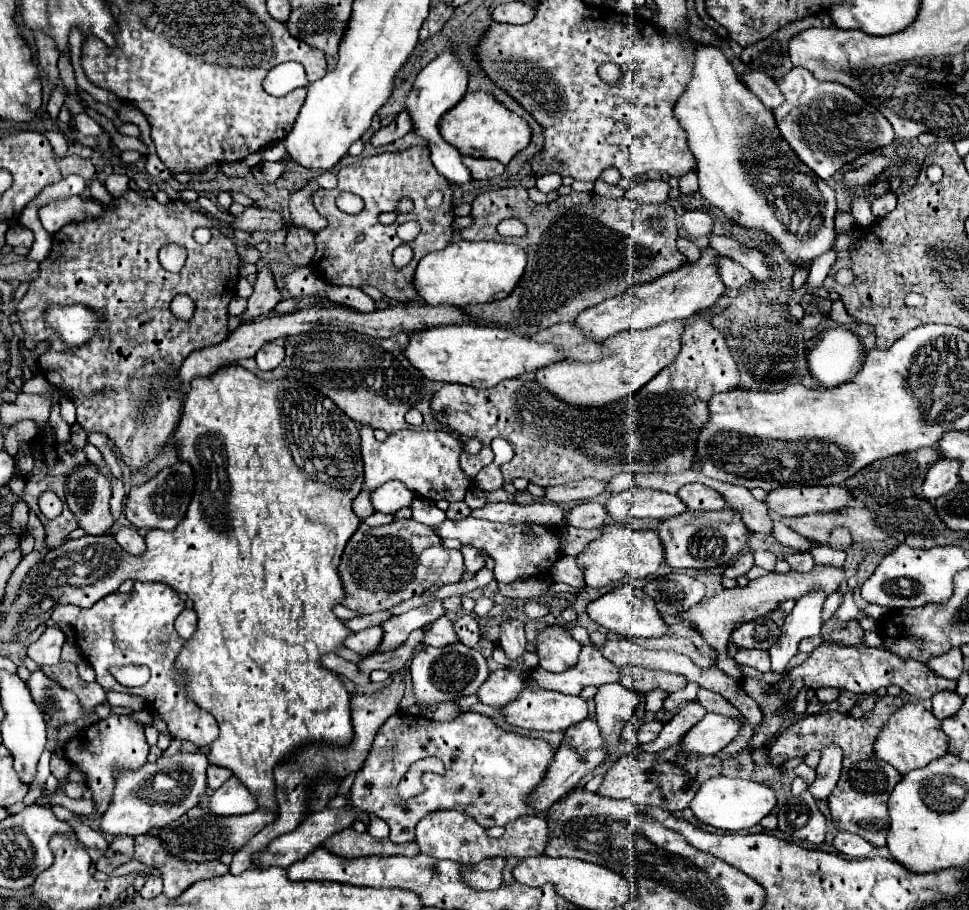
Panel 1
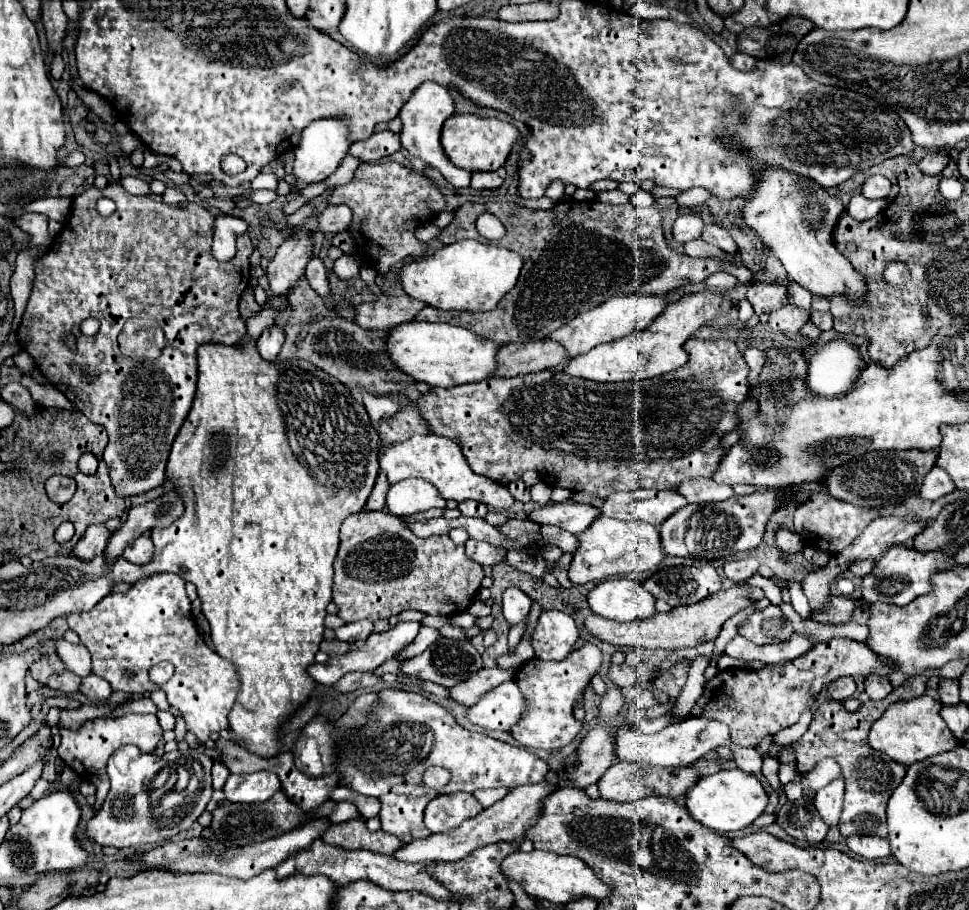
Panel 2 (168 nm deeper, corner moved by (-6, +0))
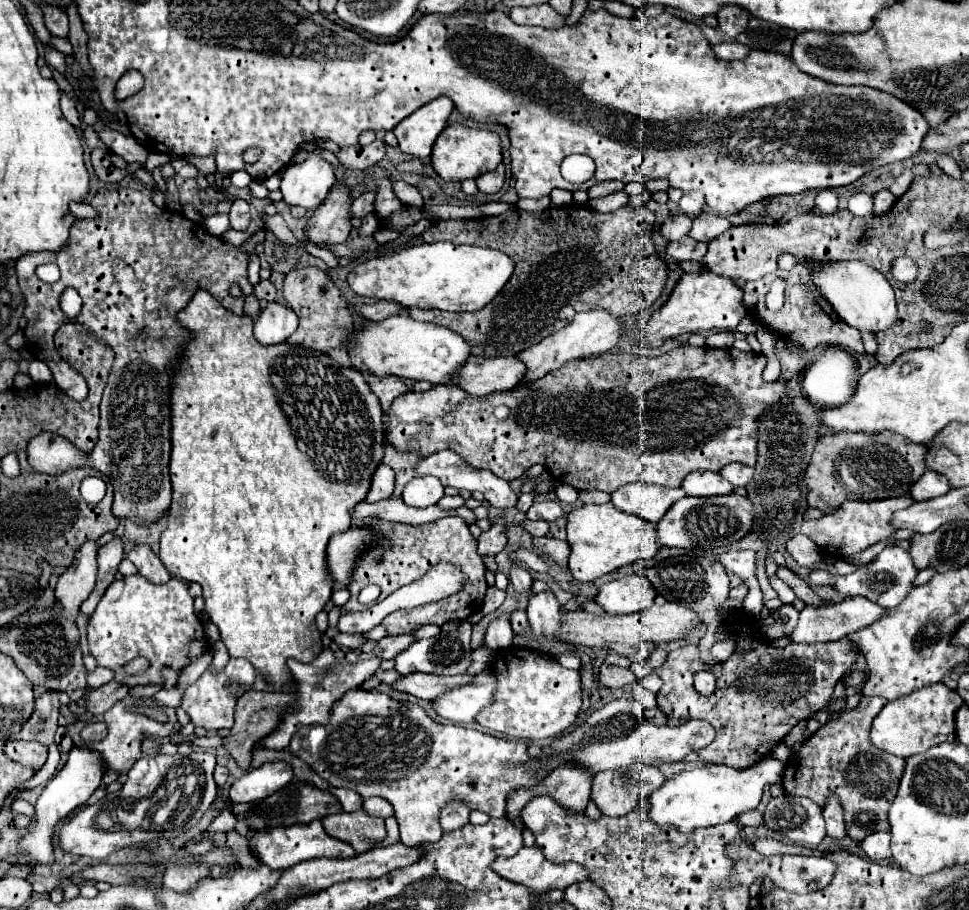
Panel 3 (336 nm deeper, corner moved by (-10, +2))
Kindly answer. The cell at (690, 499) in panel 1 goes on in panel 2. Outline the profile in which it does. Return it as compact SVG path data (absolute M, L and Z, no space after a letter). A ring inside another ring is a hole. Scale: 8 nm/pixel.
M694 478L680 482L676 488L688 502L704 504L704 502L722 502L734 496L734 490L724 484L716 484L712 478Z

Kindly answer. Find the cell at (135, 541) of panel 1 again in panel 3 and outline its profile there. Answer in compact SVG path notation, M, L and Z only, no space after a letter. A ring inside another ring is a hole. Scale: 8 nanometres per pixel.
M146 544L134 546L128 554L128 560L138 568L138 574L144 574L144 578L152 584L166 584L170 580L168 570Z

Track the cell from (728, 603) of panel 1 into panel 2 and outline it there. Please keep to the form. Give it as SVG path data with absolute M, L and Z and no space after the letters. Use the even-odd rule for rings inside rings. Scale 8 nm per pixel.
M732 586L728 590L720 590L718 594L712 594L710 598L704 598L702 602L690 604L690 606L676 606L670 612L664 614L654 614L654 618L648 618L646 622L614 622L600 618L596 614L586 618L586 628L602 638L604 642L610 642L614 646L644 646L644 648L666 648L666 650L682 650L682 648L696 648L698 644L704 642L714 642L720 634L722 624L738 614L740 610L748 608L748 604L754 604L762 598L760 588L750 588L750 586Z

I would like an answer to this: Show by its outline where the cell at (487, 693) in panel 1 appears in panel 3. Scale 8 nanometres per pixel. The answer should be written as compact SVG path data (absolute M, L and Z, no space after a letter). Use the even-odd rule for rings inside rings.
M412 672L406 676L400 676L392 688L412 694L416 698L422 700L432 700L434 696L440 696L442 692L468 684L472 680L472 676L466 674L458 674L458 676L438 676L438 674L424 674L424 672Z

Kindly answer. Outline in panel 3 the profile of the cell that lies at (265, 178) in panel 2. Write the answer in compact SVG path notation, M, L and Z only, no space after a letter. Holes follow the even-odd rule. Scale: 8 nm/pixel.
M234 200L232 204L232 210L230 210L230 228L232 230L240 230L244 232L250 224L250 212L248 212L248 204L244 200Z

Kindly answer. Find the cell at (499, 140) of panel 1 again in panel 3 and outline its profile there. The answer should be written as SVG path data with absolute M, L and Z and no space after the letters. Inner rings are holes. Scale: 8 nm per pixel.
M450 124L436 138L430 158L432 158L432 168L446 182L462 182L468 178L476 180L478 176L494 170L502 162L500 138L498 134L488 132L488 130L476 130L462 124Z

